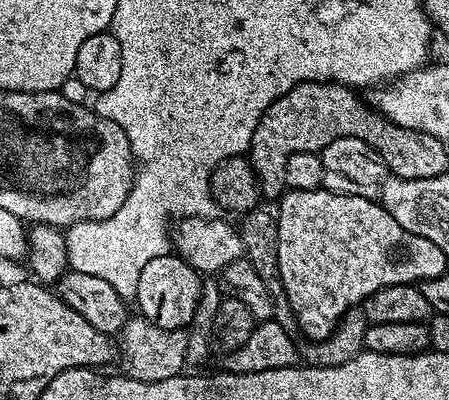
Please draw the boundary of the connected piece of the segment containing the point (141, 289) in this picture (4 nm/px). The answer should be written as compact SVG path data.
M174 253L153 257L141 277L137 277L137 289L133 292L133 303L139 306L138 314L161 329L187 329L199 311L199 298L203 295L200 272L189 266Z

